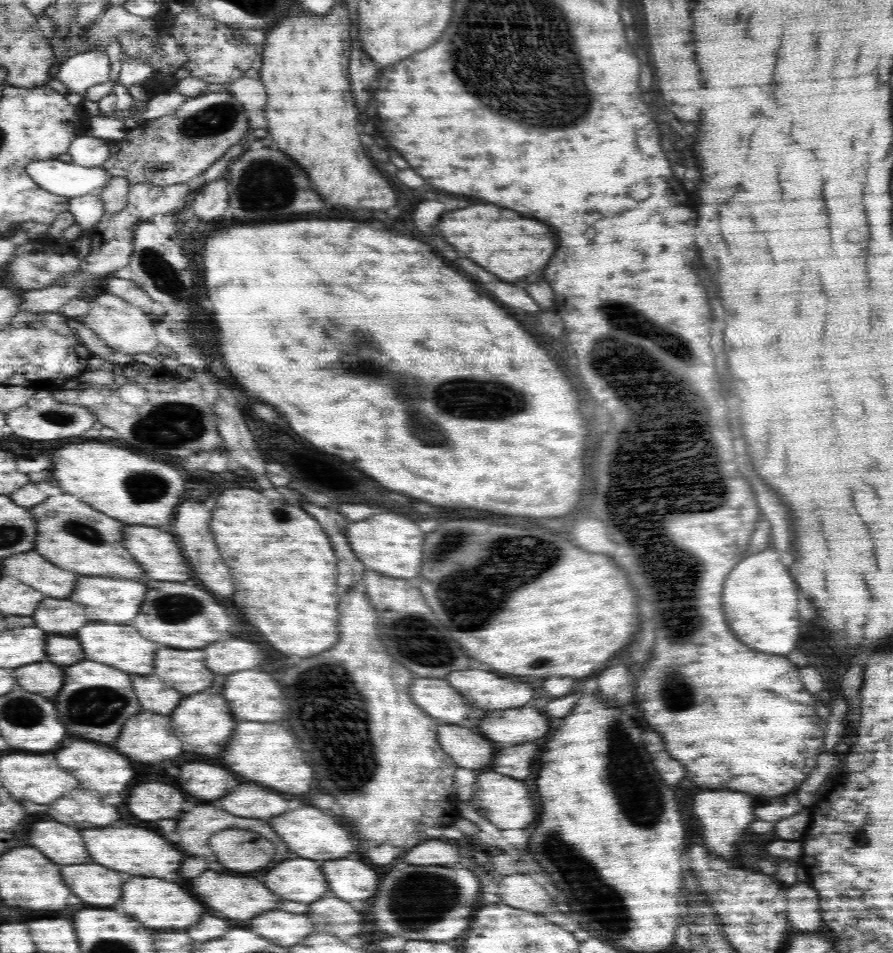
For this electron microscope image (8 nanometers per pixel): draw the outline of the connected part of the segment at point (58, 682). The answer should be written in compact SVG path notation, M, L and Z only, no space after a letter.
M52 662L26 664L24 668L16 670L16 682L28 692L36 692L44 698L50 698L60 692L64 684L64 672Z

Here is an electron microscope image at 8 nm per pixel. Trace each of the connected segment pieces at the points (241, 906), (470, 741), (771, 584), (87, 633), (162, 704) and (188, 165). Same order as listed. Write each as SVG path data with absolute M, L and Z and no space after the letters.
M212 870L202 872L194 880L190 880L192 892L196 898L210 908L216 916L222 914L222 918L232 918L232 920L248 920L254 918L256 914L262 914L266 910L274 910L280 904L280 898L272 894L264 884L260 884L254 878L242 878L242 876L226 876L226 874L216 874Z
M442 724L438 730L438 742L444 752L452 756L460 768L484 768L494 758L493 742L478 732L466 730L456 724Z
M764 550L746 556L724 582L724 610L732 632L740 642L754 650L770 654L788 654L800 638L798 620L798 586L788 568L780 562L780 554Z
M88 622L86 626L82 626L78 630L76 638L80 640L88 660L110 664L110 666L124 670L128 674L152 674L154 672L154 652L160 648L160 644L140 636L140 632L134 626Z
M134 676L132 678L134 692L140 700L142 710L158 712L158 714L170 714L176 705L182 700L182 694L166 686L154 676Z
M226 91L204 93L186 99L172 114L127 129L122 140L109 140L109 155L101 168L109 176L125 178L129 186L142 182L152 186L189 183L224 156L231 146L238 144L248 125L245 108L233 94Z

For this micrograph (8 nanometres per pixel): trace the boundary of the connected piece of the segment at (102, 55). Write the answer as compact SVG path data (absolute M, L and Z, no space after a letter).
M90 50L68 57L59 67L56 80L64 84L66 95L86 94L95 84L107 82L110 58L105 51Z

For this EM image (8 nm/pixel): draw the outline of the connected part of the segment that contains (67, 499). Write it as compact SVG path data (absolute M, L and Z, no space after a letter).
M60 490L56 495L50 496L48 500L44 500L44 504L30 508L30 512L36 518L36 532L38 532L36 552L40 556L44 556L48 562L56 564L58 568L84 574L84 576L92 574L92 576L144 578L144 570L140 568L141 564L136 564L136 560L132 560L130 552L120 546L124 524L120 524L118 520L112 520L110 516L104 516L104 512L90 508L77 496Z

